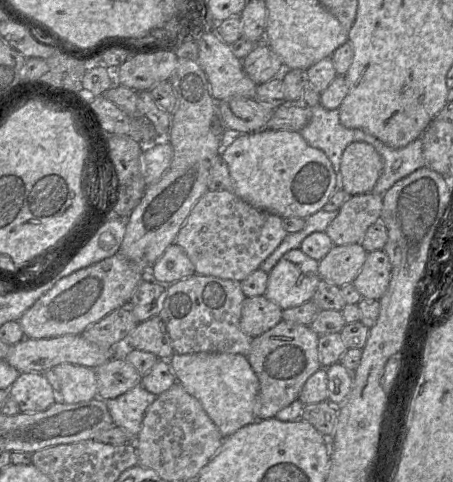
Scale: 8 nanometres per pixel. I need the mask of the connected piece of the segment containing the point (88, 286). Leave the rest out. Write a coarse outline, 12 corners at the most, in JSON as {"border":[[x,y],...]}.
{"border":[[120,253],[58,281],[24,338],[82,334],[128,305],[145,270]]}

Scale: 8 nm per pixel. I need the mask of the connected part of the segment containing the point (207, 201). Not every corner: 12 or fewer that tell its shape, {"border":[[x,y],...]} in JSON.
{"border":[[208,190],[174,243],[195,274],[242,282],[282,218]]}

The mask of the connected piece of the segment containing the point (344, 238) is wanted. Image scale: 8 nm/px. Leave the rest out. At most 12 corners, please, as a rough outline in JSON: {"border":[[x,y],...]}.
{"border":[[382,195],[347,196],[325,233],[360,243],[380,221]]}

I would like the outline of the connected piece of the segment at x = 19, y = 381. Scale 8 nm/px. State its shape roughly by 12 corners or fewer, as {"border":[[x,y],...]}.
{"border":[[20,373],[8,390],[20,412],[55,403],[44,373]]}

